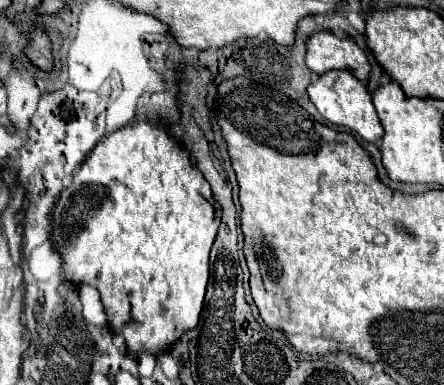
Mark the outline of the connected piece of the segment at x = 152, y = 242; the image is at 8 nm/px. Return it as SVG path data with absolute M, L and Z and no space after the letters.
M145 118L131 120L97 142L93 154L75 170L73 182L61 192L51 216L51 232L63 256L67 280L77 286L85 282L101 292L109 326L113 332L121 330L133 356L141 352L157 356L169 350L185 330L199 324L203 310L209 250L219 228L219 216L209 200L207 180L191 166L189 158L189 150L163 124L151 124Z

